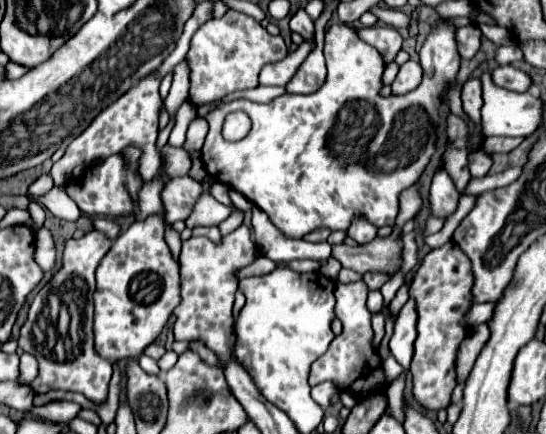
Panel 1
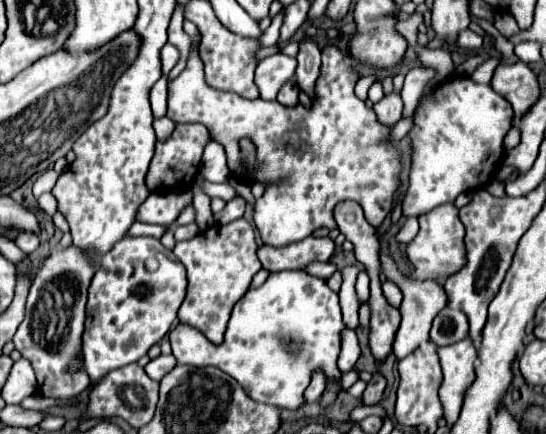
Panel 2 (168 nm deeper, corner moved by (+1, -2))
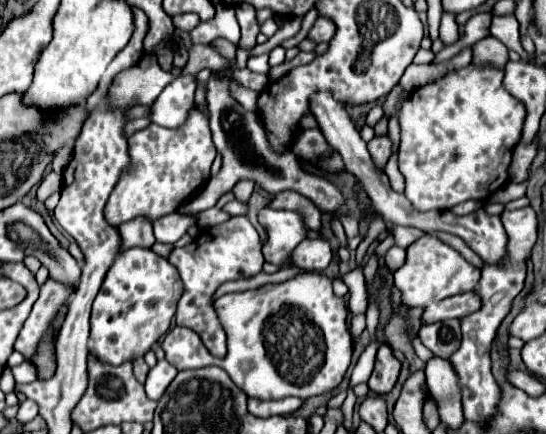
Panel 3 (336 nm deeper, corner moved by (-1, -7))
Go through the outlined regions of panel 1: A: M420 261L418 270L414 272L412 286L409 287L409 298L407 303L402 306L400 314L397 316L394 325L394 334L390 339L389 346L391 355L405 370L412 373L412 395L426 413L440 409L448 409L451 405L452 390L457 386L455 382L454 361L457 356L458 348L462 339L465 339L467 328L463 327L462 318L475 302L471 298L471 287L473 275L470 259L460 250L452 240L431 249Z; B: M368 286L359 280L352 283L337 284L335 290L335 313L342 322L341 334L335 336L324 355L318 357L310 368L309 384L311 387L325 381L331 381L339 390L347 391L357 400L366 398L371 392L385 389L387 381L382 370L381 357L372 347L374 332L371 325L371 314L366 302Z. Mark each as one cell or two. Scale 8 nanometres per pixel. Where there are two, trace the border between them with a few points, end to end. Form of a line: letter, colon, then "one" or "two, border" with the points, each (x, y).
A: two, border (410, 294), (416, 303), (417, 320), (416, 335), (413, 343), (414, 350), (409, 369)
B: one

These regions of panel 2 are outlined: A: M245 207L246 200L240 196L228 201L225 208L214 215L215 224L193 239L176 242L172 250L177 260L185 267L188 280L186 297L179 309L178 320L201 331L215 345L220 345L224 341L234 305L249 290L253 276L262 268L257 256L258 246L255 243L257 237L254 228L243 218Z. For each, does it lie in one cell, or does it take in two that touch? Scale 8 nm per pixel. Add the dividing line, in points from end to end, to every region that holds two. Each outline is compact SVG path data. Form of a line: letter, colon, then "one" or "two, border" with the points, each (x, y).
A: two, border (242, 218), (237, 218), (226, 224), (215, 223)

